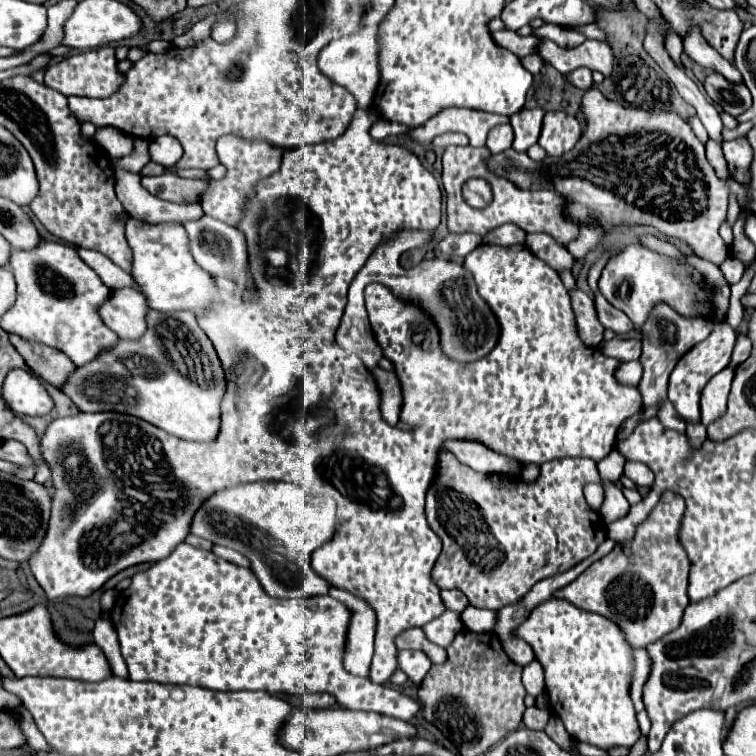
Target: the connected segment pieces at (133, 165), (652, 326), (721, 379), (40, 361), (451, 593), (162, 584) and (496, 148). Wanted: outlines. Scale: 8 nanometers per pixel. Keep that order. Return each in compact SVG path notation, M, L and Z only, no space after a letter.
M134 138L134 144L136 144L136 152L128 158L114 158L112 164L116 168L122 168L122 170L128 170L128 172L134 172L134 174L140 174L140 170L150 162L148 160L148 154L144 152L146 146L148 146L148 140L142 140L142 138Z
M664 302L656 304L656 308L650 312L648 320L646 320L646 322L642 324L642 328L640 328L640 334L642 334L642 358L640 358L640 362L642 362L642 366L644 366L644 378L642 378L638 390L640 390L640 394L642 394L642 408L640 408L640 412L636 412L636 414L630 416L628 420L624 420L624 424L620 426L620 432L618 432L618 436L616 436L618 442L626 440L626 438L634 432L634 428L636 428L636 426L640 424L640 420L642 420L644 410L646 410L648 406L656 404L656 402L662 402L662 408L660 408L660 412L658 412L660 422L662 422L668 430L676 430L676 432L680 432L680 434L686 432L686 422L684 422L684 418L682 418L682 416L672 408L672 404L666 400L668 376L670 376L672 368L676 366L676 362L678 362L692 346L696 346L698 342L702 342L704 338L708 338L708 334L712 332L712 326L714 326L714 324L710 324L708 318L702 318L702 320L700 320L698 316L690 316L690 318L688 318L688 316L682 316L680 312L676 312L672 306L668 306L668 304L664 304Z
M728 366L720 370L716 376L712 376L712 380L706 384L702 392L702 410L700 410L704 426L712 424L714 420L726 414L732 380L734 380L734 370Z
M10 336L10 340L26 360L28 368L56 388L66 384L70 374L76 370L72 360L64 356L64 352L56 352L54 348L44 348L44 344L30 344L26 340L20 340L18 336Z
M442 590L442 594L444 594L444 604L446 604L450 610L458 612L458 614L460 614L466 606L470 606L470 604L468 604L468 596L462 594L462 592L458 592L458 590Z
M186 542L180 544L168 558L152 564L144 572L136 572L132 576L130 588L120 592L120 598L116 600L114 608L108 614L110 614L110 620L116 628L116 632L118 632L120 646L122 646L122 656L124 656L124 662L128 666L130 680L154 680L154 682L160 682L160 684L162 682L164 684L192 684L192 686L210 688L210 690L266 690L270 694L284 692L284 694L300 694L300 696L306 696L306 694L312 694L312 692L330 692L348 710L380 712L380 714L402 718L402 720L414 718L414 714L420 710L420 704L416 700L408 698L404 693L393 690L388 685L374 684L368 678L352 676L343 667L344 643L346 636L348 636L348 628L350 628L350 618L352 618L352 612L348 610L346 604L340 604L338 600L334 600L328 594L326 596L312 596L312 598L304 598L304 600L282 600L282 598L268 596L250 568L242 568L242 566L236 566L232 562L226 562L226 560L218 558L214 552L194 548Z
M502 124L502 126L496 126L496 128L490 130L486 146L490 148L492 154L498 154L498 152L504 152L504 150L512 148L512 142L514 142L512 126L510 124Z

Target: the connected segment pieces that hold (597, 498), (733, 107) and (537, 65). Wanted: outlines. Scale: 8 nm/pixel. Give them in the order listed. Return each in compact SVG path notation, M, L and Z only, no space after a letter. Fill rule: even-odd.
M586 484L584 496L586 496L586 502L592 510L600 510L600 506L604 502L604 488L600 484Z
M710 72L704 80L708 96L734 118L752 106L752 96L744 84L734 84L718 72Z
M532 54L530 56L521 58L521 62L524 64L524 67L533 75L539 74L542 66L544 65L544 61L537 54Z

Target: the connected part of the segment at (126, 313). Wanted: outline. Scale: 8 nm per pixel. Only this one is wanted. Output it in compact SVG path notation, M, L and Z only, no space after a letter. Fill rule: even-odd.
M136 288L116 290L108 304L100 306L100 318L122 340L140 340L148 328L148 302Z

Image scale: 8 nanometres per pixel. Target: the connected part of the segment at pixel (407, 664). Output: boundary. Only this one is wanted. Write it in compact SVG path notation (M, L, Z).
M402 650L400 670L404 670L414 684L420 684L430 668L432 668L432 660L426 656L426 652L422 652L422 650Z

